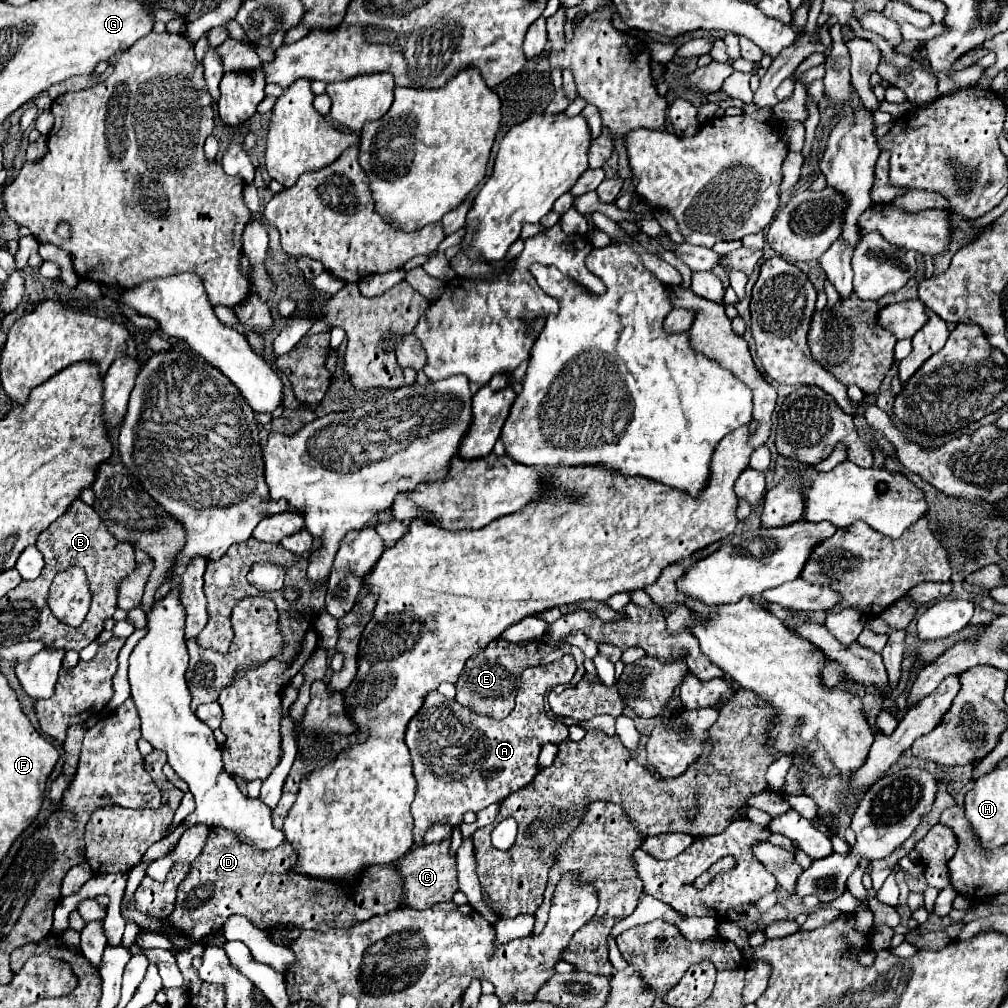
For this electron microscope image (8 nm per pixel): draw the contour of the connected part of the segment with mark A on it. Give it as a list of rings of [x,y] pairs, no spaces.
[[[563,655],[555,663],[547,663],[543,667],[527,667],[527,671],[523,671],[523,675],[521,675],[521,685],[517,691],[517,705],[501,721],[495,721],[487,715],[473,713],[469,707],[463,707],[457,701],[445,699],[439,691],[433,691],[425,697],[421,711],[409,723],[407,735],[405,735],[405,743],[407,743],[407,747],[411,751],[411,759],[413,759],[413,775],[417,779],[417,795],[411,805],[411,815],[415,819],[415,827],[413,827],[415,847],[421,845],[421,839],[431,825],[435,825],[435,823],[449,825],[449,827],[461,825],[463,815],[467,811],[477,813],[491,803],[503,801],[507,795],[521,789],[537,775],[535,767],[537,767],[537,757],[539,757],[541,747],[545,743],[559,745],[569,737],[565,723],[553,721],[547,717],[547,713],[543,709],[545,693],[555,685],[569,683],[573,679],[573,675],[575,675],[575,659],[571,655]]]

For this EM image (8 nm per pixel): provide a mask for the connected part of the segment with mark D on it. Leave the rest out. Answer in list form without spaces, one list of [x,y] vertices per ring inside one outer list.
[[[213,827],[191,871],[179,885],[169,925],[193,939],[221,929],[229,915],[243,915],[259,929],[267,929],[275,923],[291,923],[299,929],[327,931],[383,915],[397,909],[401,903],[401,877],[391,865],[365,867],[363,875],[359,875],[359,883],[351,887],[353,893],[349,897],[345,893],[347,887],[339,887],[339,883],[331,883],[329,879],[291,875],[295,859],[295,851],[287,841],[275,851],[257,853],[239,843],[231,831]]]

